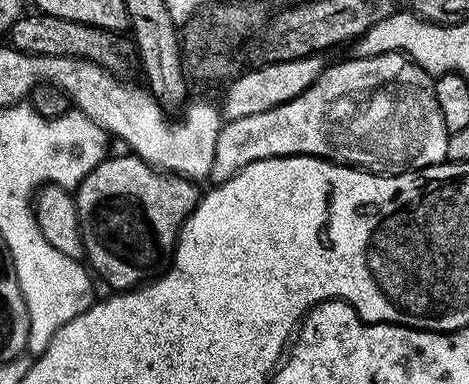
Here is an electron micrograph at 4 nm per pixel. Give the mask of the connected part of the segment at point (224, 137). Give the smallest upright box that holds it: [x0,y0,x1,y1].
[211,51,449,181]

